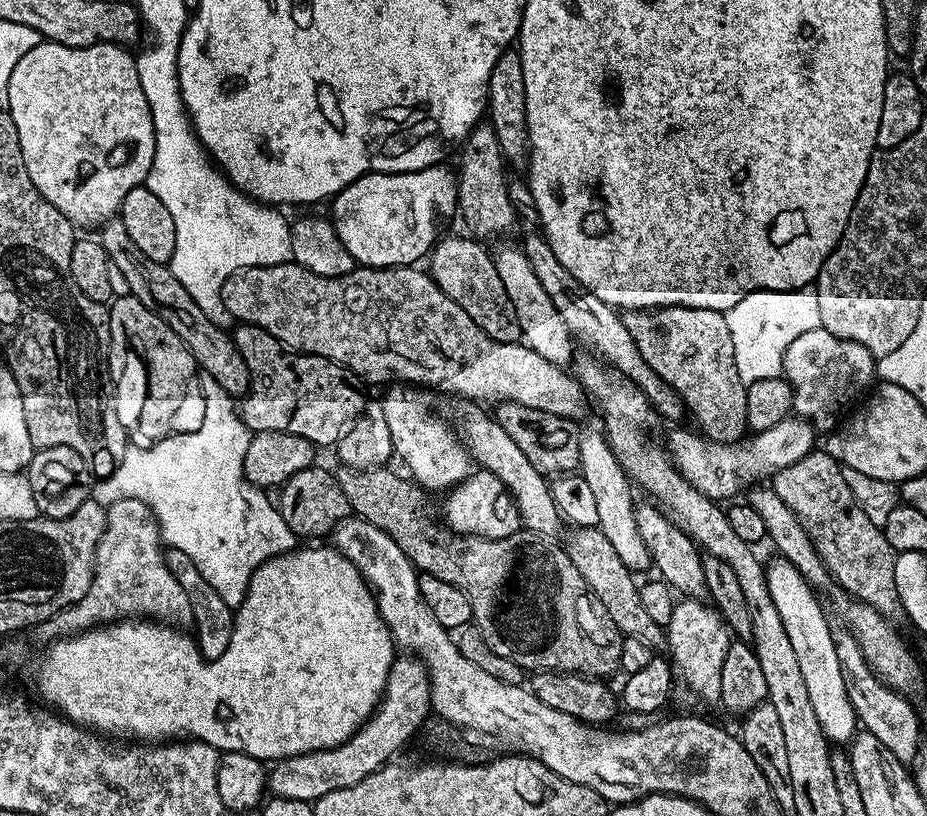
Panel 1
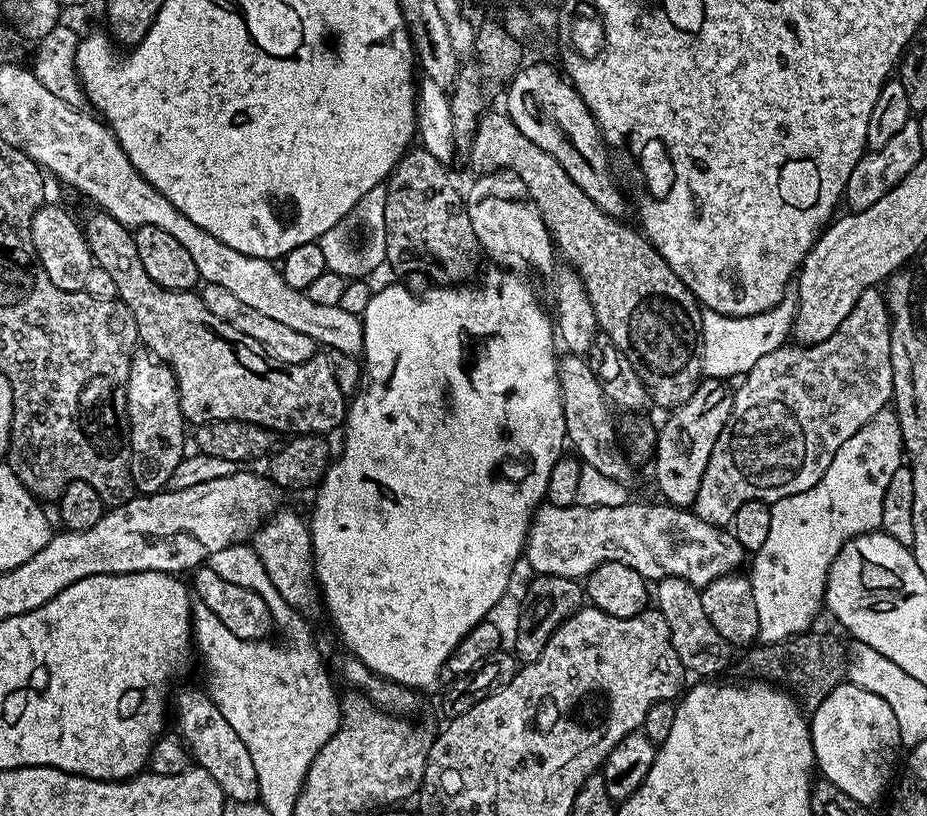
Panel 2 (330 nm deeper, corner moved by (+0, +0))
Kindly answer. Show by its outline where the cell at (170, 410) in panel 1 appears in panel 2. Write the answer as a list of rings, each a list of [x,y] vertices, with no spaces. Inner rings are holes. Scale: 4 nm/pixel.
[[[138,350],[130,362],[128,379],[128,437],[132,447],[130,474],[137,493],[151,494],[168,488],[174,466],[186,455],[184,449],[186,421],[180,409],[176,376],[170,365],[153,352]]]

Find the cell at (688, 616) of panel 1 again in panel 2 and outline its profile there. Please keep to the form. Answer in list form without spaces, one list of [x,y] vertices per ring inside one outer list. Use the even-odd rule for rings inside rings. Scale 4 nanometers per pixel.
[[[879,287],[868,288],[858,298],[846,322],[817,344],[785,346],[758,358],[739,381],[733,398],[733,412],[728,427],[718,435],[713,453],[702,474],[694,511],[698,518],[717,526],[731,525],[738,506],[751,500],[771,502],[802,490],[810,490],[826,474],[826,466],[838,454],[838,446],[862,430],[880,411],[889,407],[892,398],[890,366],[890,326],[888,303]]]

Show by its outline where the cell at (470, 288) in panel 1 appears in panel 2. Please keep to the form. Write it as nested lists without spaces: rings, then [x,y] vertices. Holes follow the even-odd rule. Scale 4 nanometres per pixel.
[[[564,354],[559,357],[560,393],[566,418],[564,434],[571,451],[587,467],[601,471],[608,478],[624,482],[632,472],[631,466],[628,465],[629,457],[622,447],[621,437],[620,440],[616,437],[616,424],[612,421],[613,409],[604,396],[597,369],[586,361],[588,360],[583,355]]]

